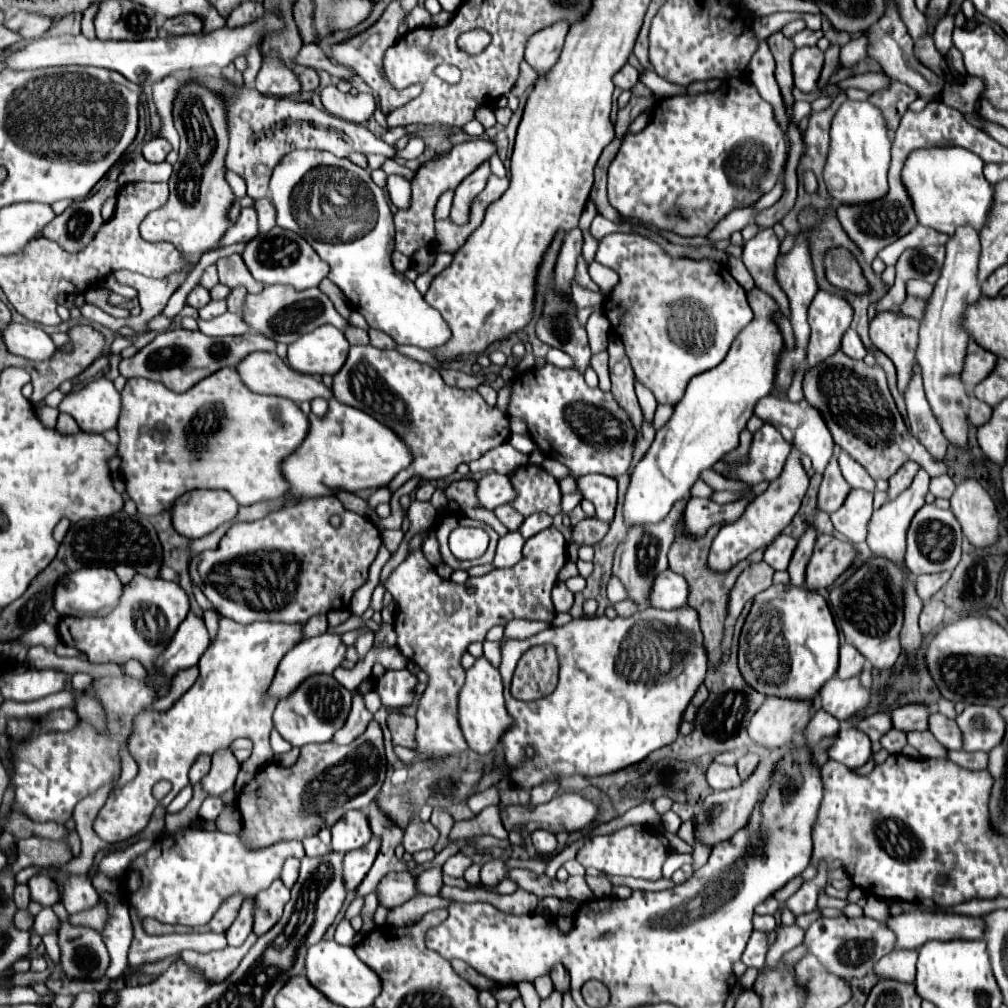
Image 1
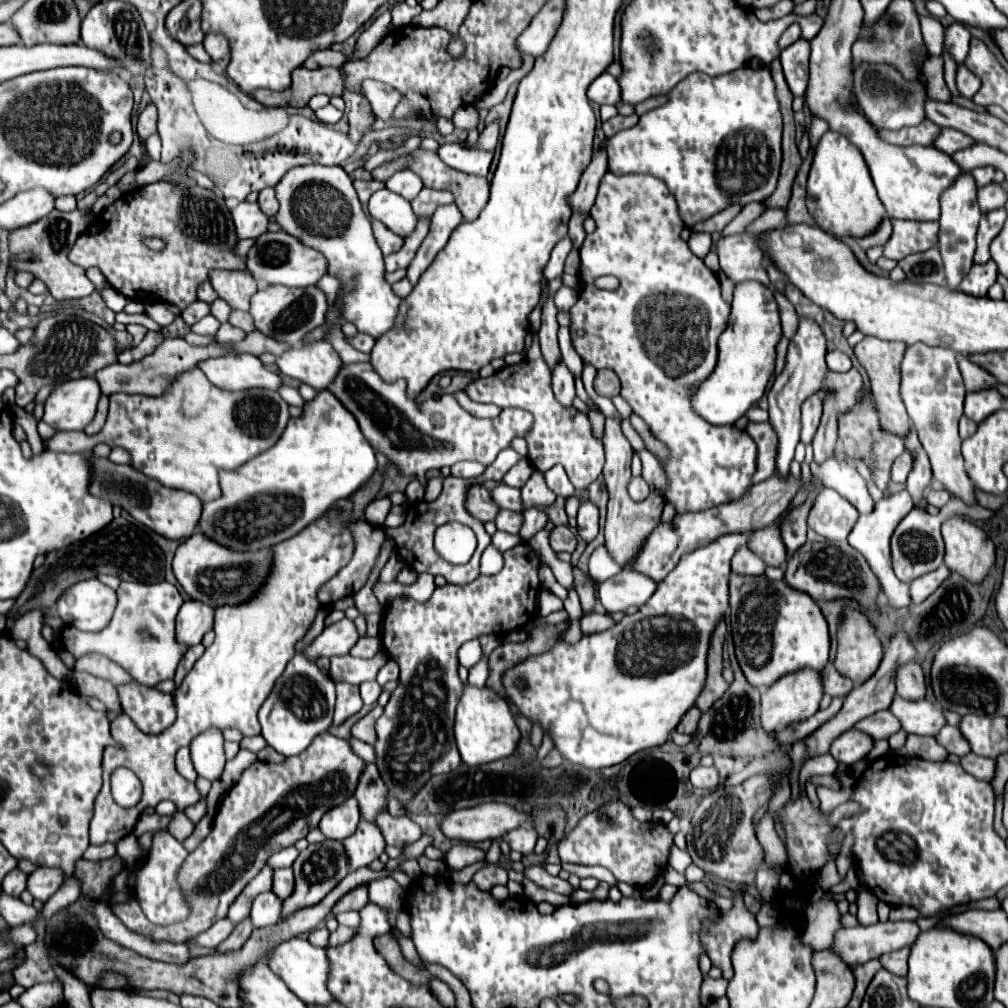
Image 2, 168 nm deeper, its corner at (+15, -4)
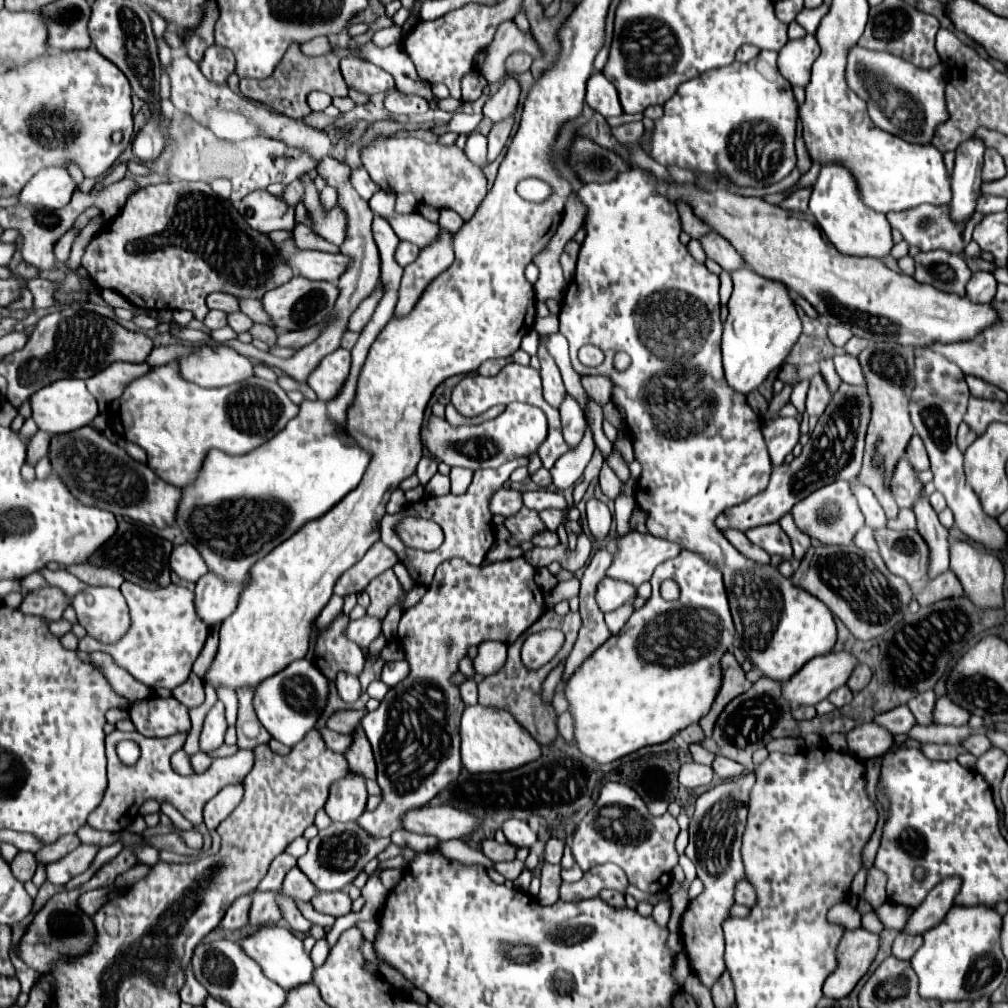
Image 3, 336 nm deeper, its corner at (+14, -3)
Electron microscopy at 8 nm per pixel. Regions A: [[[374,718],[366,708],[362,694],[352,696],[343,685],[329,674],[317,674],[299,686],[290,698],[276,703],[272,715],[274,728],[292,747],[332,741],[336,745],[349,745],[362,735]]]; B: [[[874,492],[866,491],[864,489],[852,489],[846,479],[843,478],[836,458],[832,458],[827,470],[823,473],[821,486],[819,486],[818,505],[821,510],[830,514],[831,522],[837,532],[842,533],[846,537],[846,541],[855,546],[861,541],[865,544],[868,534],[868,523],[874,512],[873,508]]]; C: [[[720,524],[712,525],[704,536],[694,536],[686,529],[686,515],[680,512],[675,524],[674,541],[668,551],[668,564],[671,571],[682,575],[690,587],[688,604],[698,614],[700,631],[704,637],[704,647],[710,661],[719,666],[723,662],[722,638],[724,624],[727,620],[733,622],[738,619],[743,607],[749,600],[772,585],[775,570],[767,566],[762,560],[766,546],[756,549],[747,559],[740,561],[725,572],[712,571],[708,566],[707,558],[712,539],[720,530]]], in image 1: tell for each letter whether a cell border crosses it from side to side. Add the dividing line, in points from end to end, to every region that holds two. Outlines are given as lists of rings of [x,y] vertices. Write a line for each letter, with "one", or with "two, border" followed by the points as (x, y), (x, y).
A: two, border (352, 696), (351, 707), (346, 720), (334, 733), (332, 740)
B: two, border (852, 489), (842, 504), (830, 514)
C: two, border (761, 561), (750, 563), (736, 577), (735, 582), (727, 592), (727, 619)

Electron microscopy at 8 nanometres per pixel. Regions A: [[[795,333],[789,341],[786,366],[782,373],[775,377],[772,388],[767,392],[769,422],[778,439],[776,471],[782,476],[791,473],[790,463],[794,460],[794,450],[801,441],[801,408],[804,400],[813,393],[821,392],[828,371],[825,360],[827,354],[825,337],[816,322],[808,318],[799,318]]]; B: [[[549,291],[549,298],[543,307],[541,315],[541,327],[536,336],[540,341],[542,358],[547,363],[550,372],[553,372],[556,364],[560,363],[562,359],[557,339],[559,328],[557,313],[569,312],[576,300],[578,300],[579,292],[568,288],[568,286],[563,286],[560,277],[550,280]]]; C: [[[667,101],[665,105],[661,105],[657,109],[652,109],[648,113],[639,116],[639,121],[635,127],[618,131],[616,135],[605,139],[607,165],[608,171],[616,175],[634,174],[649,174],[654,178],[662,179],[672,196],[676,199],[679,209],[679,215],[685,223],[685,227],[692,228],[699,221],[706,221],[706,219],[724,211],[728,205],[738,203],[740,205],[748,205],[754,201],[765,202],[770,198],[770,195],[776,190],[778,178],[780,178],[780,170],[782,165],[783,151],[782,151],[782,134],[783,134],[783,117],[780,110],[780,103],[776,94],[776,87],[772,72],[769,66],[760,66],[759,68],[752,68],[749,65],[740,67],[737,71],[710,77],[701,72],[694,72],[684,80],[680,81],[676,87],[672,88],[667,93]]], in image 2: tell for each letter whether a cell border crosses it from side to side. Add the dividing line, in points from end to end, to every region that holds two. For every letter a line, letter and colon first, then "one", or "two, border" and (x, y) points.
A: one
B: two, border (562, 286), (553, 293), (552, 297), (553, 305), (558, 312)
C: one

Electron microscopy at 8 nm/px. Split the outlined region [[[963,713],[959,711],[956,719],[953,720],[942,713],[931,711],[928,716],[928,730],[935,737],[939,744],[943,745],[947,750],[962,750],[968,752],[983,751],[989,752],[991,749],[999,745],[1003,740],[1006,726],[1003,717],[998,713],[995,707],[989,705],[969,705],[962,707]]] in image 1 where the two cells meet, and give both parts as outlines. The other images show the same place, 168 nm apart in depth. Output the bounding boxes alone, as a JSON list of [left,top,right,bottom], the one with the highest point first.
[[954,705,1006,752],[928,710,962,750]]

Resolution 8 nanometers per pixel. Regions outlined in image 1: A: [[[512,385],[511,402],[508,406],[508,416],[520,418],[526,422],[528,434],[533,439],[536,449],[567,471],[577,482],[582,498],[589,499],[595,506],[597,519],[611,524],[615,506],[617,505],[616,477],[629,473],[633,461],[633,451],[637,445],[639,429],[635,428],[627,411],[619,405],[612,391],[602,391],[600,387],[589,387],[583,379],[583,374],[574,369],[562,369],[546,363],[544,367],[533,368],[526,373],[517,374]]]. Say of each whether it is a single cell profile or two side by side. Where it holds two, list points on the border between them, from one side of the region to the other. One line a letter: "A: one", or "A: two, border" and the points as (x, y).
A: two, border (614, 478), (599, 473), (588, 473), (576, 480)

